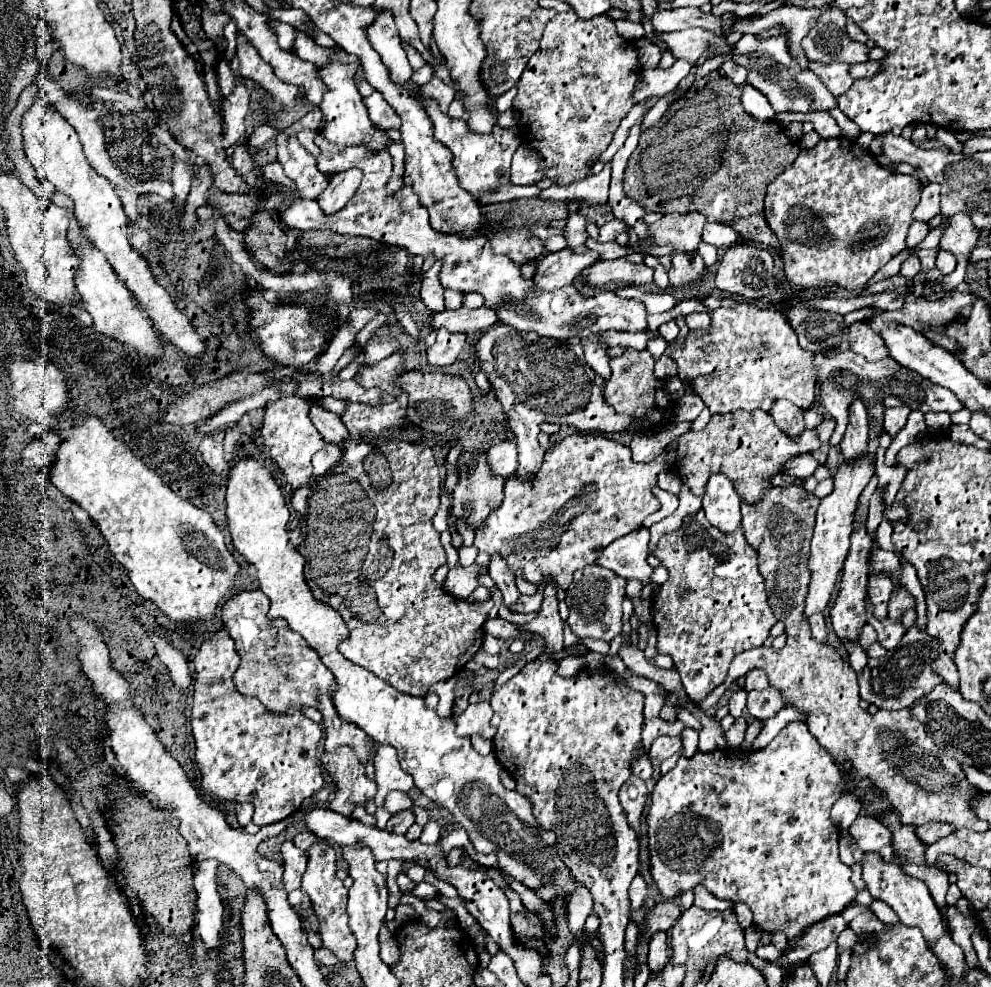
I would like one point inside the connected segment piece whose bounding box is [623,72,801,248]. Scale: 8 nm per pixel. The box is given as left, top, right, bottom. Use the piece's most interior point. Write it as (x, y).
(705, 153)

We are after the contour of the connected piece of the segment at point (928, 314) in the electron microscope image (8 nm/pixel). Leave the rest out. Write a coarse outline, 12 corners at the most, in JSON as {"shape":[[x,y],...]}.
{"shape":[[951,292],[941,300],[907,296],[901,310],[865,307],[844,316],[853,322],[881,319],[907,324],[917,332],[945,326],[975,300]]}

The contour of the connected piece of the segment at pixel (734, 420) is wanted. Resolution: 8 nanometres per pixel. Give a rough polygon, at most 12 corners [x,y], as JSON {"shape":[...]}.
{"shape":[[767,412],[713,414],[677,436],[675,470],[699,498],[725,474],[757,504],[787,460],[815,452]]}

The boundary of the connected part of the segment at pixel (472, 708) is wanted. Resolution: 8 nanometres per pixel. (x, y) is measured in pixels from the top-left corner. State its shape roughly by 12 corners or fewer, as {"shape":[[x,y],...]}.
{"shape":[[489,702],[469,704],[453,714],[455,734],[491,740]]}

